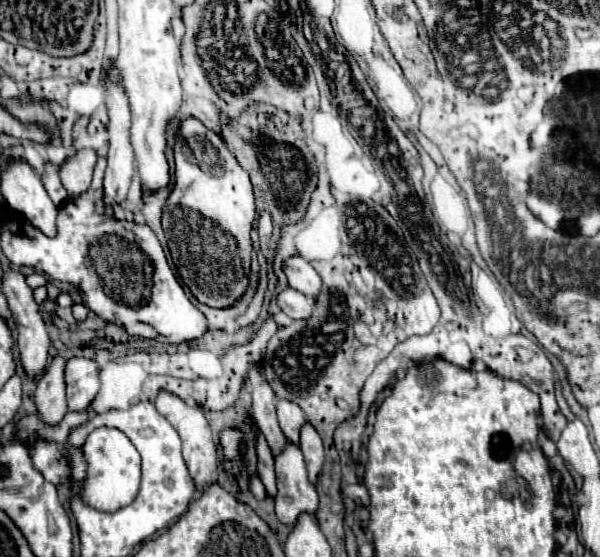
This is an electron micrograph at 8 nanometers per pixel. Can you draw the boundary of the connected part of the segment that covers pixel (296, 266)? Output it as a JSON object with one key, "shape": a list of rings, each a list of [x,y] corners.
{"shape":[[[292,257],[284,263],[284,271],[288,277],[288,283],[292,289],[300,291],[302,295],[308,295],[312,299],[316,299],[316,295],[320,295],[324,283],[322,277],[316,273],[316,269],[302,257]]]}

